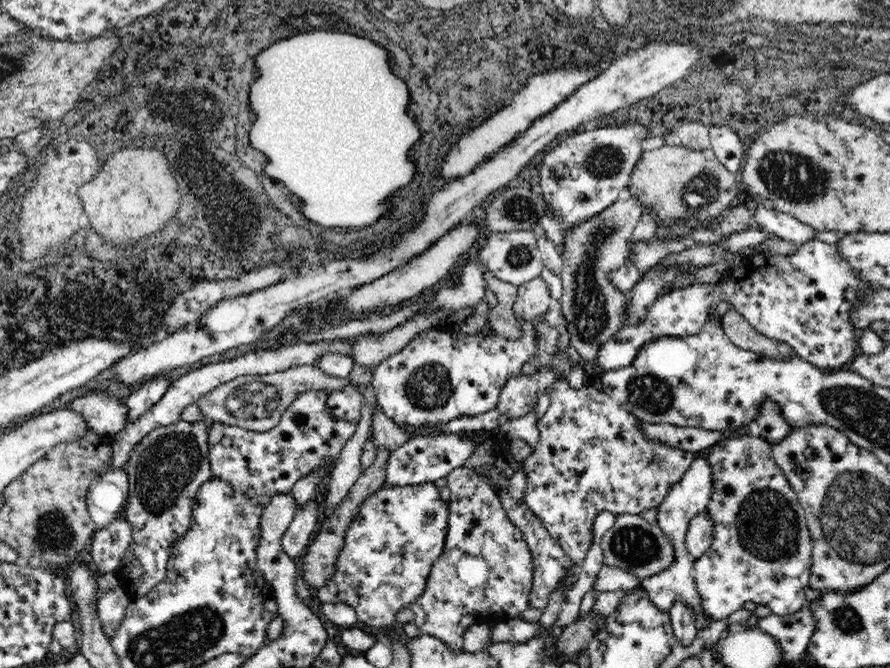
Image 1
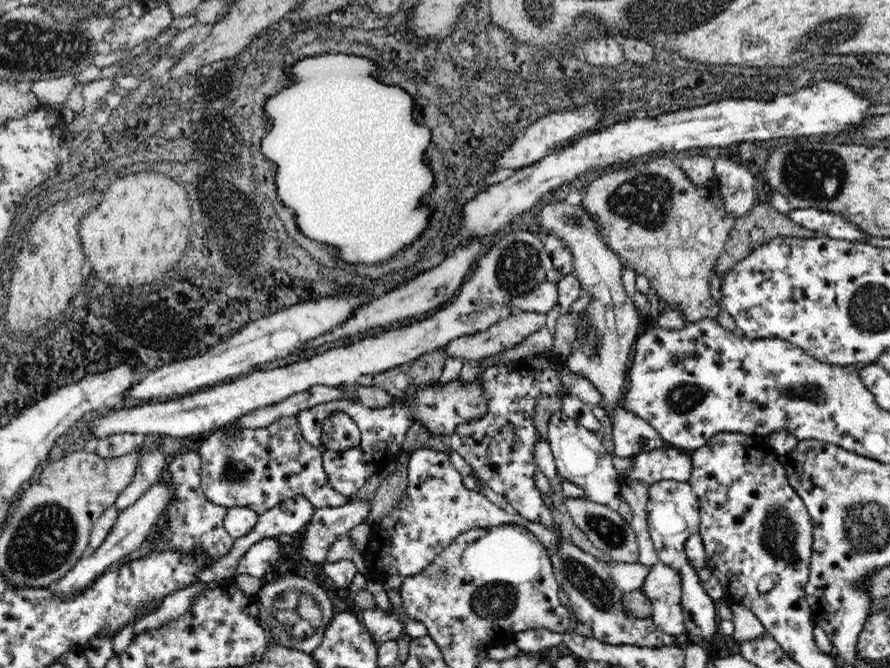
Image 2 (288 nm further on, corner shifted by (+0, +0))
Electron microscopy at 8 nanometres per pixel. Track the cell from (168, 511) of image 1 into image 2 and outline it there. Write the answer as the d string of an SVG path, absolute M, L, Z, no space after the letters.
M192 446L188 452L178 454L176 460L172 460L168 468L170 480L176 486L176 498L168 504L168 530L160 540L156 542L156 548L180 548L182 554L194 554L196 558L216 562L218 558L226 556L234 548L234 538L228 534L224 526L224 518L228 514L228 508L216 506L210 502L206 492L202 490L202 458L196 452L196 446Z

